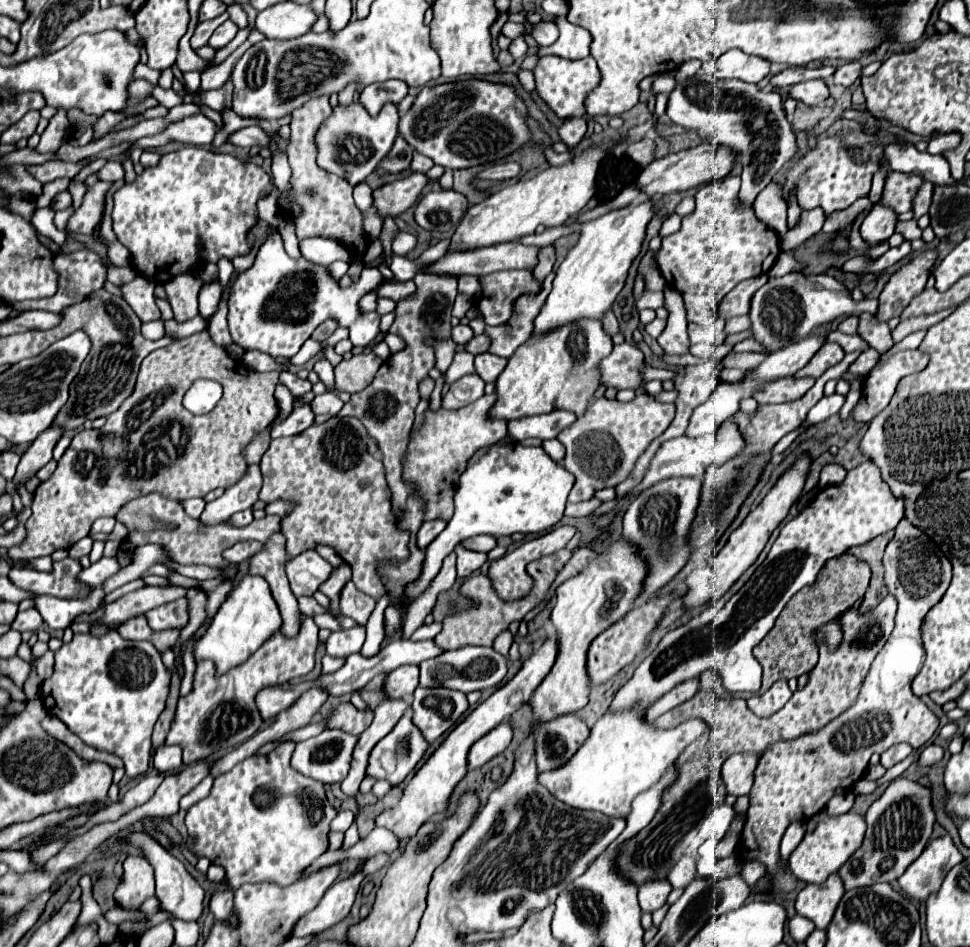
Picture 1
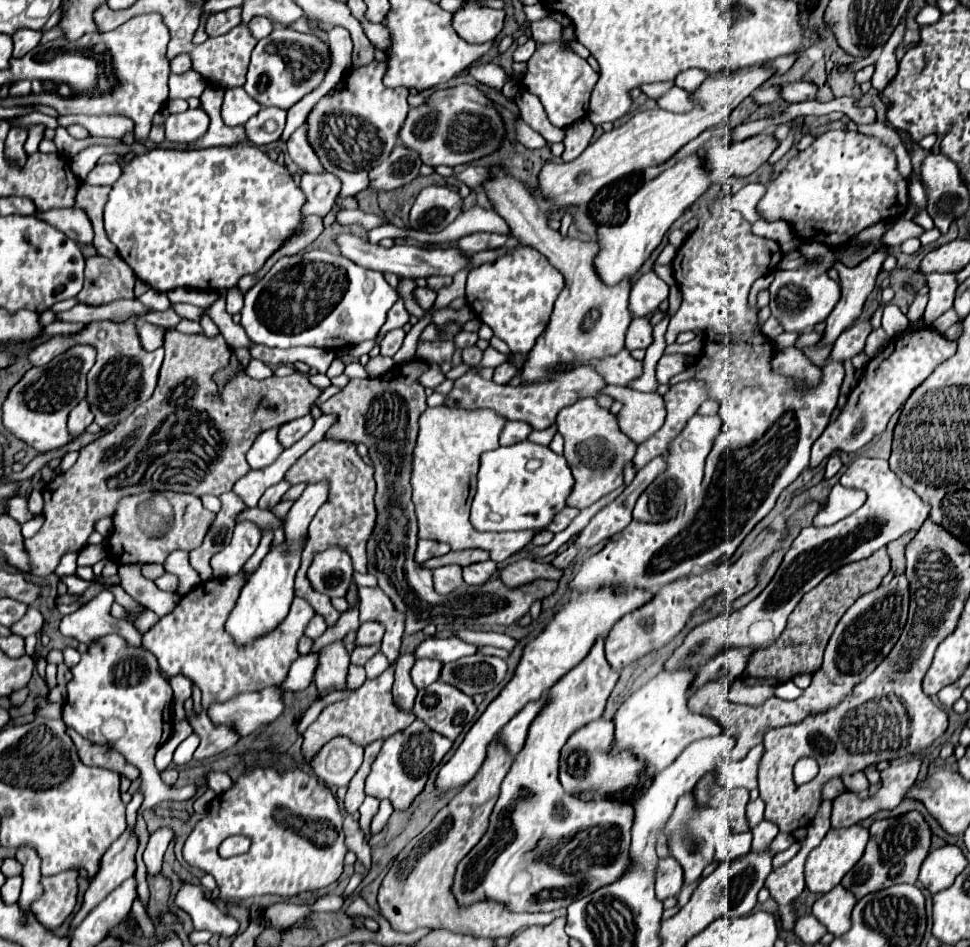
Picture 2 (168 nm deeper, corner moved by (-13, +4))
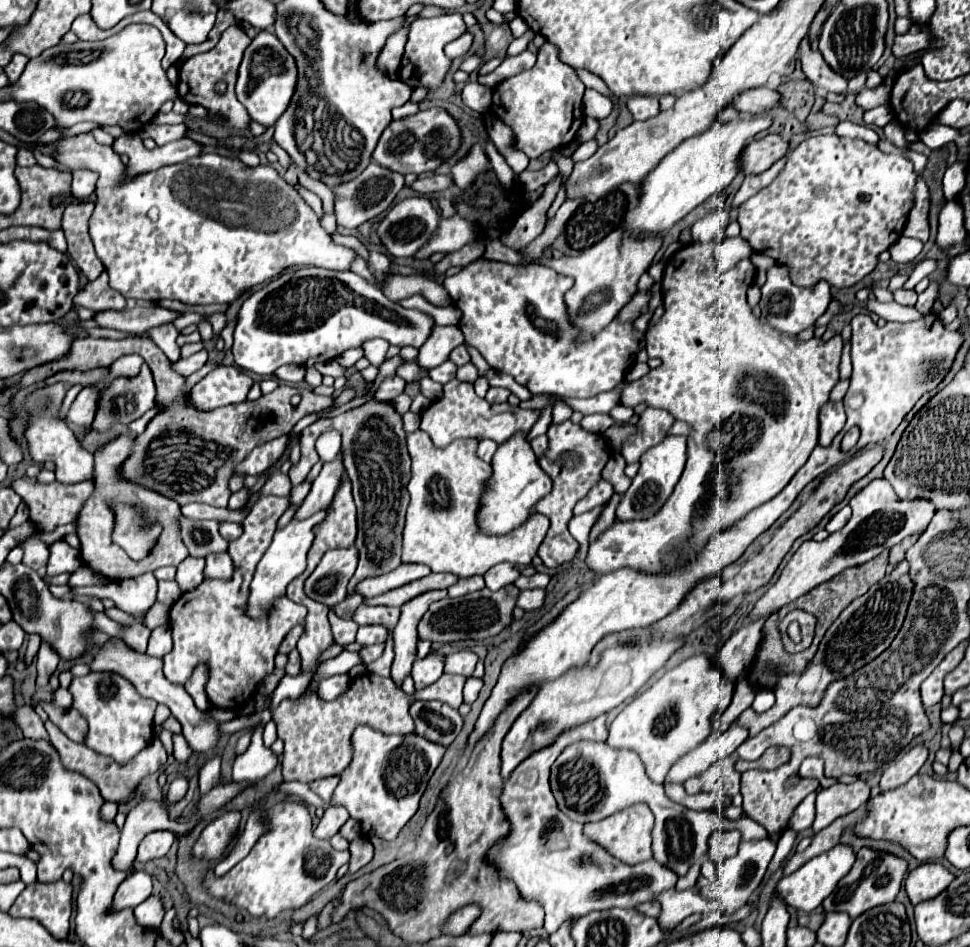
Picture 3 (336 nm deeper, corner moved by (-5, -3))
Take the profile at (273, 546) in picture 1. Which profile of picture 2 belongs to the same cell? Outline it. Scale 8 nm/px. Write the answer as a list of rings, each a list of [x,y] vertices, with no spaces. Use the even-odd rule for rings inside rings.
[[[315,483],[315,485],[307,485],[307,489],[301,493],[301,497],[293,503],[293,507],[289,509],[287,517],[285,517],[285,539],[289,541],[301,541],[307,535],[307,527],[313,519],[313,515],[317,513],[317,509],[325,503],[327,499],[327,483]]]

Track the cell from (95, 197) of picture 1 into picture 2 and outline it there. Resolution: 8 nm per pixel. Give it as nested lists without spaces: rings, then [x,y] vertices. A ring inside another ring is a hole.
[[[75,207],[53,209],[45,213],[37,213],[37,217],[45,219],[47,223],[51,223],[53,227],[63,231],[65,235],[69,235],[69,239],[77,243],[93,243],[95,233],[93,233],[91,219],[85,209],[75,209]]]

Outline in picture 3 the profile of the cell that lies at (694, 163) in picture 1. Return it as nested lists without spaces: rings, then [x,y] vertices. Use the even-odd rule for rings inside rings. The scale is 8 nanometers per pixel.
[[[769,134],[761,140],[753,140],[741,158],[741,170],[745,174],[761,174],[763,170],[771,168],[777,160],[787,154],[789,142],[783,140],[779,134]]]

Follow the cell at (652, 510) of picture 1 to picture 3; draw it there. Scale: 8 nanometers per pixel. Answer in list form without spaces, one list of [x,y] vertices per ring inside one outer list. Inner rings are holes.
[[[669,436],[665,438],[665,442],[653,446],[651,450],[647,450],[641,456],[641,468],[637,472],[637,476],[633,478],[629,490],[621,496],[621,502],[615,510],[617,518],[619,516],[631,516],[631,518],[619,518],[619,520],[643,520],[643,518],[651,518],[671,496],[675,484],[679,482],[679,476],[683,474],[683,466],[685,466],[685,436]]]

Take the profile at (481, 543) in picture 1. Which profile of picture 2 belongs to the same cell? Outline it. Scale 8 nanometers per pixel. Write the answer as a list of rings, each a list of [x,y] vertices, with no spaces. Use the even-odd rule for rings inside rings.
[[[463,549],[463,551],[449,551],[447,555],[441,555],[441,557],[433,557],[429,561],[425,561],[423,565],[429,567],[429,569],[435,569],[435,567],[441,567],[441,565],[449,565],[449,563],[459,563],[459,565],[471,565],[471,563],[477,563],[477,561],[485,561],[489,559],[489,551],[483,551],[483,549]]]

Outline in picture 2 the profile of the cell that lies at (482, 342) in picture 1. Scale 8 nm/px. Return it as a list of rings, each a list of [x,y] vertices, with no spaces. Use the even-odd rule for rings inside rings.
[[[477,345],[463,349],[463,361],[465,363],[473,363],[475,365],[475,363],[481,363],[481,359],[483,359],[483,351]]]

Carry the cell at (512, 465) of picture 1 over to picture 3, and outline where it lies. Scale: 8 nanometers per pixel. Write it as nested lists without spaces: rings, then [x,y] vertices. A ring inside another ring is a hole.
[[[517,432],[507,442],[503,442],[493,456],[493,478],[489,478],[481,510],[479,510],[479,526],[487,534],[507,534],[509,530],[521,526],[525,518],[533,514],[533,502],[541,500],[547,492],[551,492],[553,482],[543,470],[537,466],[537,456],[533,454],[527,434]]]

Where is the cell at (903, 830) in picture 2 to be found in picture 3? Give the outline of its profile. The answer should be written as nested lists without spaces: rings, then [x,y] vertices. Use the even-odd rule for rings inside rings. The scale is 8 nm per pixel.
[[[861,848],[849,874],[845,874],[845,878],[841,878],[841,882],[837,884],[837,890],[833,890],[833,894],[829,894],[829,898],[825,898],[823,910],[825,912],[845,912],[851,916],[851,920],[855,920],[865,910],[893,902],[901,888],[901,880],[903,880],[905,872],[907,872],[905,860],[889,856],[889,854],[873,852],[869,848]]]

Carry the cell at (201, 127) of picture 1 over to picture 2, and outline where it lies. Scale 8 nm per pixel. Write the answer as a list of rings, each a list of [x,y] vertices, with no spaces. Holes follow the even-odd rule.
[[[197,107],[185,113],[169,115],[165,121],[165,139],[169,143],[193,143],[209,129],[209,115]]]

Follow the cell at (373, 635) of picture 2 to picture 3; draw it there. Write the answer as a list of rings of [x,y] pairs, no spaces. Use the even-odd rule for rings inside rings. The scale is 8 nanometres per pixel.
[[[361,626],[357,632],[357,642],[361,646],[371,646],[377,642],[385,642],[389,636],[389,630],[385,626]]]

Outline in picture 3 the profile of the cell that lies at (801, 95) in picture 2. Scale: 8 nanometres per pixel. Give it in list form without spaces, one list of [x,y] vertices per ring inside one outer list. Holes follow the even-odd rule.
[[[749,88],[741,92],[731,106],[741,114],[763,114],[779,104],[779,94],[771,88]]]

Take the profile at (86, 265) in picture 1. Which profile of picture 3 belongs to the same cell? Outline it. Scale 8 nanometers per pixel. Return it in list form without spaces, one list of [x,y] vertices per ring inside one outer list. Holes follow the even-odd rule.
[[[103,272],[97,280],[87,282],[83,290],[79,290],[75,298],[75,306],[89,308],[93,312],[103,312],[103,310],[125,310],[125,298],[117,294],[113,288],[109,288],[107,274]]]

